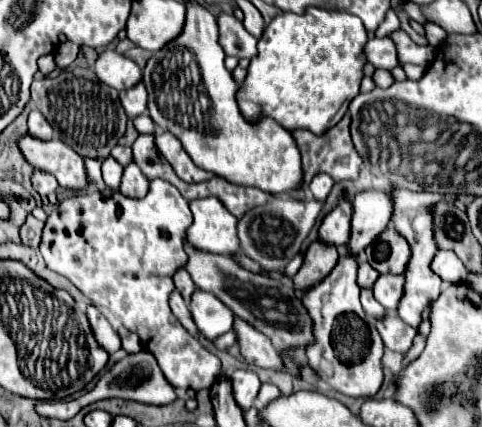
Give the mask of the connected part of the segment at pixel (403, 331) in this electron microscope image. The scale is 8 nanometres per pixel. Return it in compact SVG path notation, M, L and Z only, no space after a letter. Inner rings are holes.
M385 314L381 320L375 320L375 326L383 344L389 350L397 350L401 354L405 354L411 348L413 336L417 334L417 330L409 328L409 324L405 324L399 316L389 316L389 314Z

